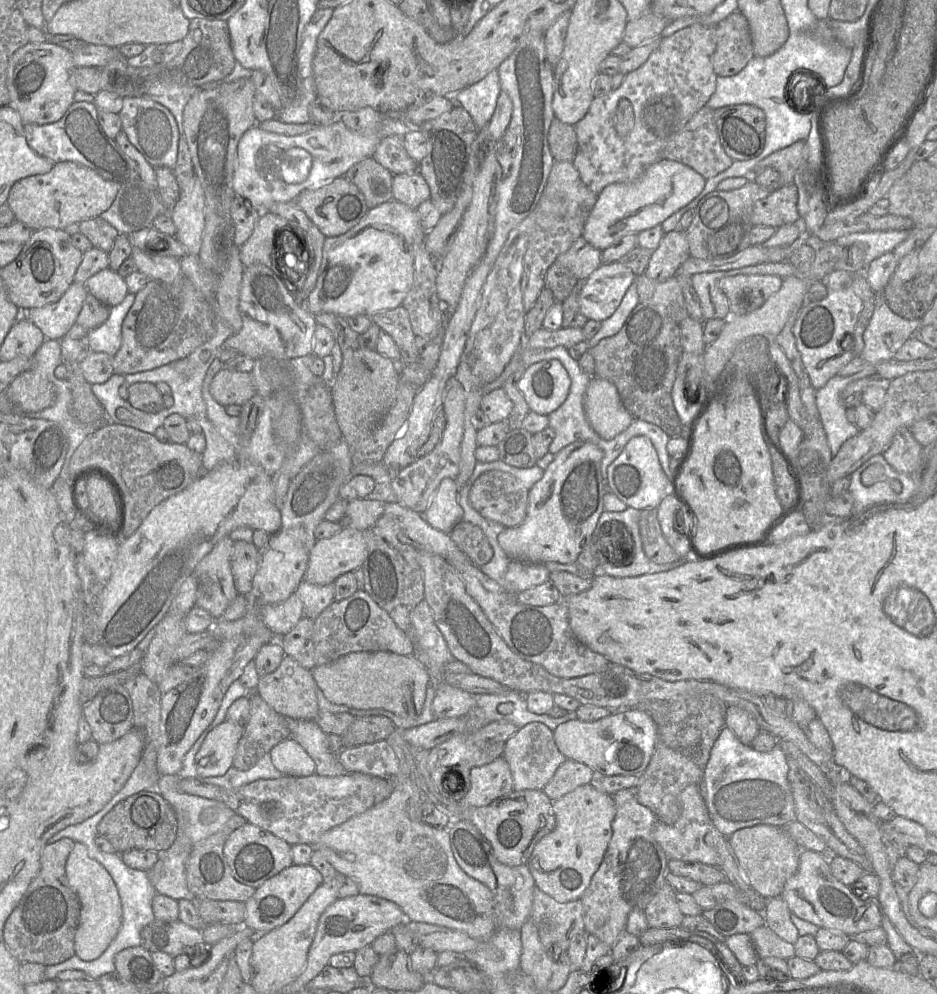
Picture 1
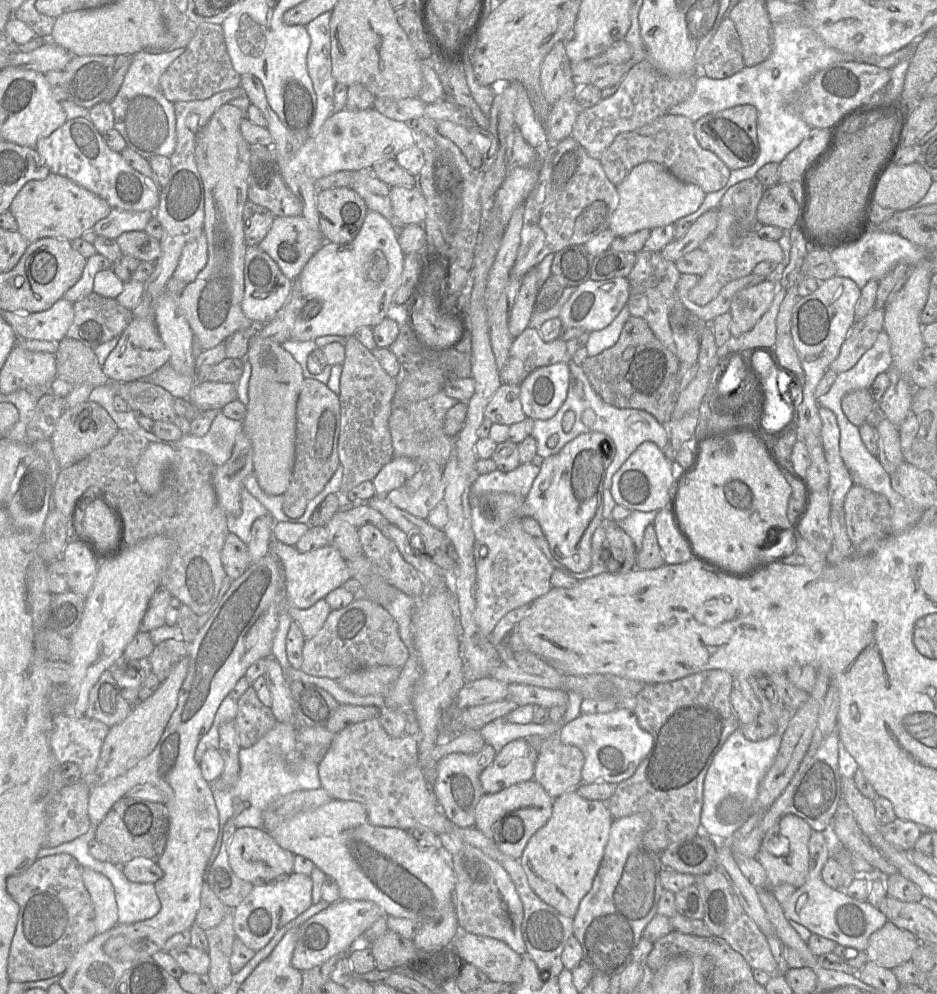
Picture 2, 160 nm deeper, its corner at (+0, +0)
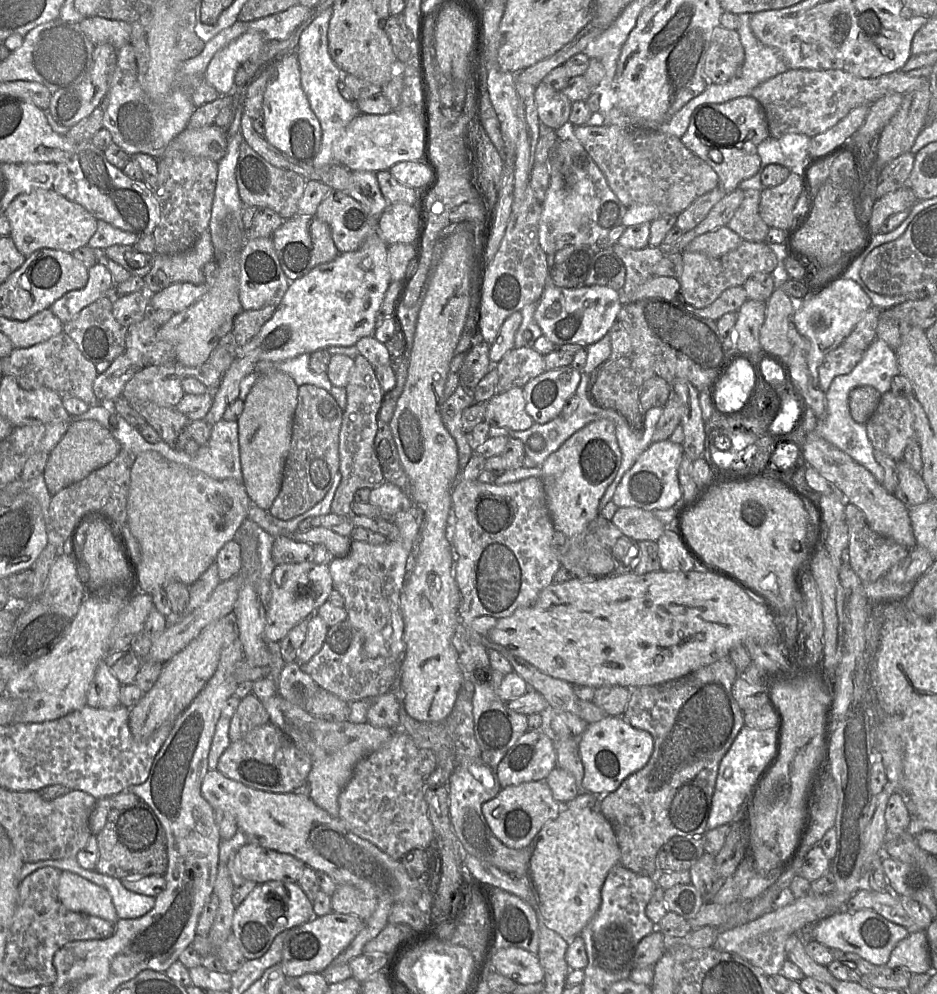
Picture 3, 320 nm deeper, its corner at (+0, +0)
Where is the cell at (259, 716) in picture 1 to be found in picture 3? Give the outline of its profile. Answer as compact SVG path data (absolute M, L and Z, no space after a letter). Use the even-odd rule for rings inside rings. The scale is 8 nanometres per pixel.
M253 693L244 697L231 718L229 738L238 741L252 729L270 722L270 717L262 701Z

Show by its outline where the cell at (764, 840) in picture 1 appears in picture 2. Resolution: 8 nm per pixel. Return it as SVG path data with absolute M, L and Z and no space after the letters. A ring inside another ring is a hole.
M792 814L783 816L778 821L778 824L772 828L763 840L761 848L756 856L756 859L763 866L767 874L767 890L772 890L782 883L791 884L798 889L806 883L809 874L809 841L813 832L813 829L807 822ZM780 836L787 838L789 841L789 854L785 857L775 856L767 849L768 844L775 845L780 841Z

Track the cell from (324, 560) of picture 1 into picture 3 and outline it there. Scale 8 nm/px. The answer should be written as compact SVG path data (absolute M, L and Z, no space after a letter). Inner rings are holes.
M315 562L277 565L270 581L271 598L266 612L265 640L280 642L299 622L308 619L329 598L333 590L329 566Z

